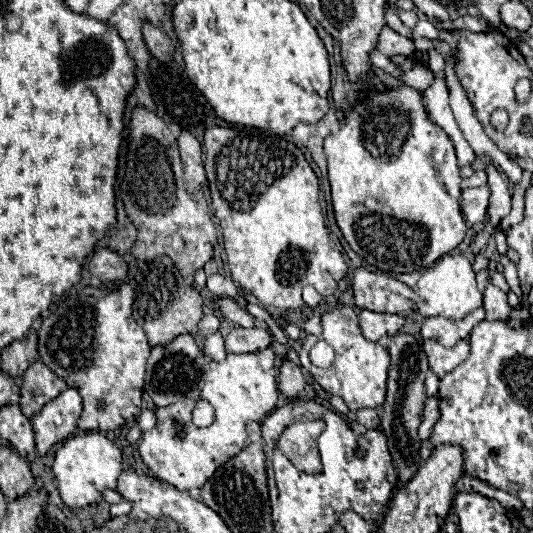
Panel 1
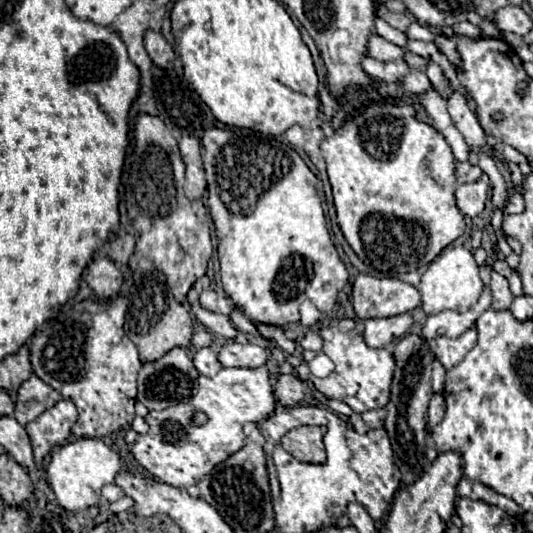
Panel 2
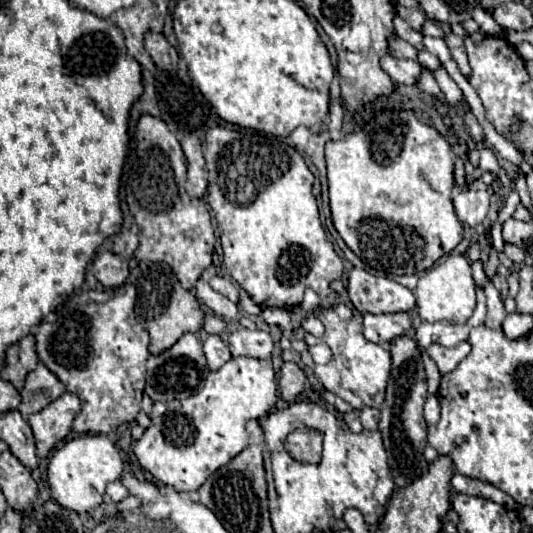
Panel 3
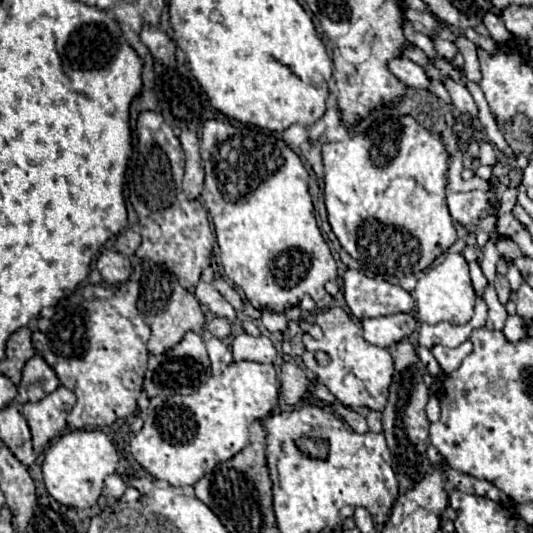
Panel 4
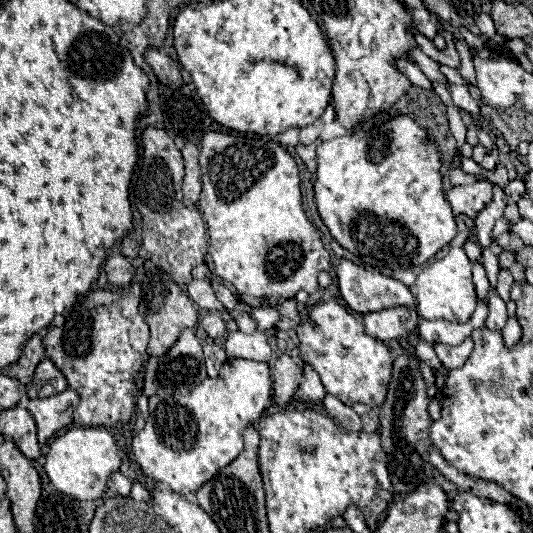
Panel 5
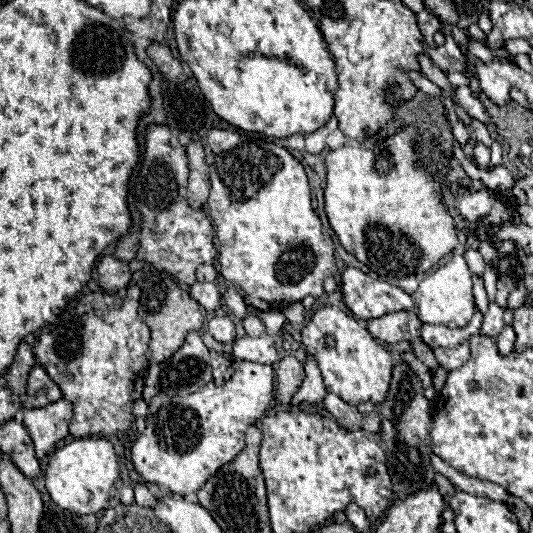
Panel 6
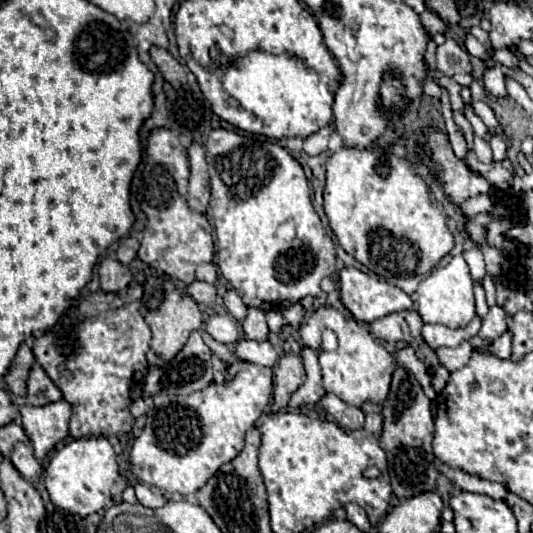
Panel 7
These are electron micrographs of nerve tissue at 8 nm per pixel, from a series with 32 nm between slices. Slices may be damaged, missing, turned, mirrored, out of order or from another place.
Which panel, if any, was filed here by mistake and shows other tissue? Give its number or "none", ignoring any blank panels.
none

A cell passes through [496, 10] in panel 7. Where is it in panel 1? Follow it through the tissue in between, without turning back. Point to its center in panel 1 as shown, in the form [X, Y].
[515, 15]

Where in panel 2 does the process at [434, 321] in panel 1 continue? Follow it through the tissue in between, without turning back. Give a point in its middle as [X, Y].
[445, 323]

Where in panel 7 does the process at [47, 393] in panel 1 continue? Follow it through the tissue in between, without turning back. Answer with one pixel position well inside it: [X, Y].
[42, 391]

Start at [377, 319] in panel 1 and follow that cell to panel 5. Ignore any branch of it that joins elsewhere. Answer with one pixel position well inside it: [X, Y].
[393, 323]

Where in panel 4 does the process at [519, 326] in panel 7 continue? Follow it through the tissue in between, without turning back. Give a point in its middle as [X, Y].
[527, 305]

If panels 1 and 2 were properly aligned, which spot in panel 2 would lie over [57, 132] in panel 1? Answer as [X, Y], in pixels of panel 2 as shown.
[62, 134]

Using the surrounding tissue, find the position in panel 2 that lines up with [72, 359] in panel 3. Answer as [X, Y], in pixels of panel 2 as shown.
[65, 372]

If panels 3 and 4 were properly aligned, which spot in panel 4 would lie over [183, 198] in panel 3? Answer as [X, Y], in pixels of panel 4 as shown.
[180, 195]

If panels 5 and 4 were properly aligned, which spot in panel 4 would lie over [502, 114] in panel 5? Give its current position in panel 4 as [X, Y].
[505, 119]

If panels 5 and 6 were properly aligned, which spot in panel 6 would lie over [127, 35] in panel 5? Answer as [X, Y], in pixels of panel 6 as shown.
[129, 27]

